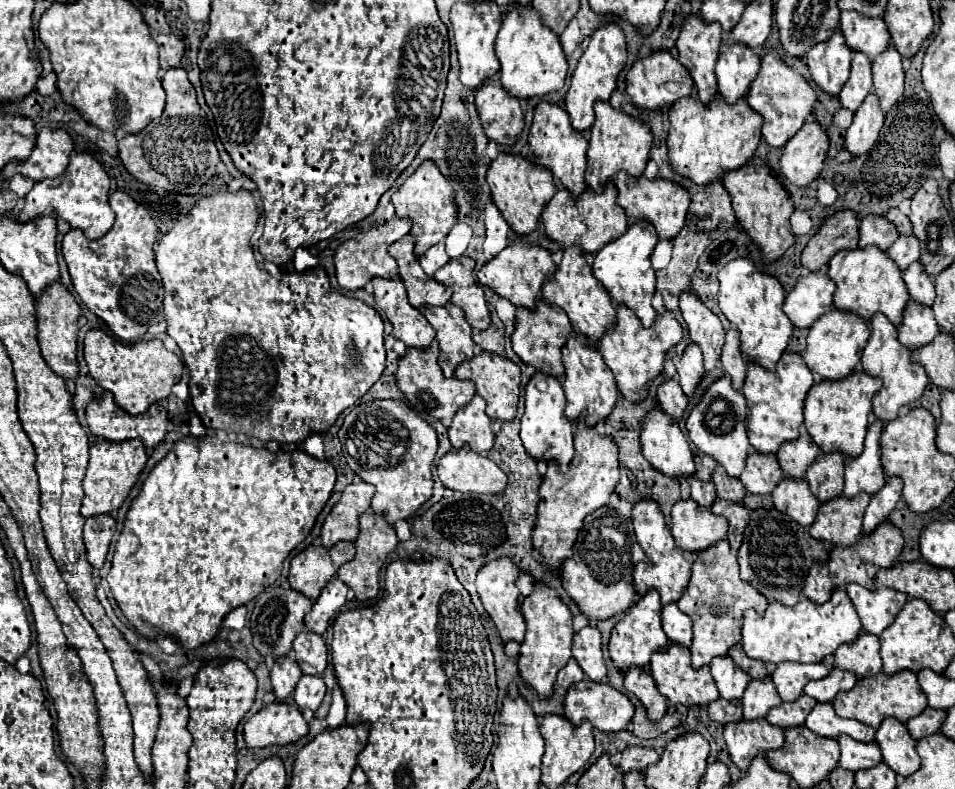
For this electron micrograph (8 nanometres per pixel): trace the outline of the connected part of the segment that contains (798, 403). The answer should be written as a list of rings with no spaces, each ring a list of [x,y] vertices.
[[[783,352],[779,362],[775,364],[775,370],[767,370],[755,362],[747,364],[747,378],[743,386],[749,408],[747,432],[749,442],[757,452],[777,452],[781,442],[795,440],[799,436],[799,428],[803,424],[803,400],[813,382],[815,380],[811,370],[807,368],[801,354],[795,352]]]

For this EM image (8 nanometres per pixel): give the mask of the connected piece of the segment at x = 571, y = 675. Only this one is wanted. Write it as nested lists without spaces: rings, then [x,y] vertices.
[[[571,658],[557,674],[557,686],[563,686],[563,688],[569,688],[571,684],[575,682],[581,682],[585,678],[585,672],[581,672],[581,666],[577,664],[575,658]]]

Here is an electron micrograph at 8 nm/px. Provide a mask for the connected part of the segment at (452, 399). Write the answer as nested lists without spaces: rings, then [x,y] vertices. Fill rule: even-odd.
[[[433,340],[429,348],[407,348],[405,356],[399,358],[399,370],[395,374],[399,390],[405,394],[413,410],[419,414],[431,414],[435,418],[453,418],[459,408],[469,404],[469,400],[475,396],[475,384],[471,380],[459,380],[459,378],[445,378],[439,364],[437,364],[439,348]]]

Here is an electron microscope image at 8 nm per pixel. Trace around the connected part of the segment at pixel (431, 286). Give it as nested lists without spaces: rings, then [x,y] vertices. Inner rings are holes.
[[[407,234],[389,248],[389,254],[399,262],[399,276],[405,282],[409,302],[415,308],[425,304],[431,304],[431,306],[447,304],[451,300],[449,286],[439,284],[435,278],[423,272],[419,258],[413,252],[413,246],[415,246],[415,238],[413,234]]]

